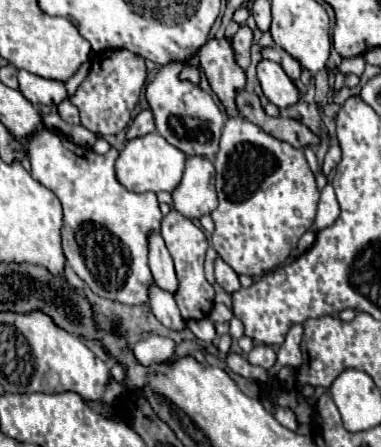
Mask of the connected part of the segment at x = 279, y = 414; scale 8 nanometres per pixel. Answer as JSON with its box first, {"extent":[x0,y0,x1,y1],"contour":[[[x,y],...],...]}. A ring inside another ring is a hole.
{"extent":[274,407,298,431],"contour":[[[278,407],[278,409],[274,411],[274,417],[276,417],[284,427],[288,427],[288,429],[296,431],[298,423],[296,423],[296,417],[294,417],[294,413],[292,413],[292,409],[290,409],[290,407]]]}

